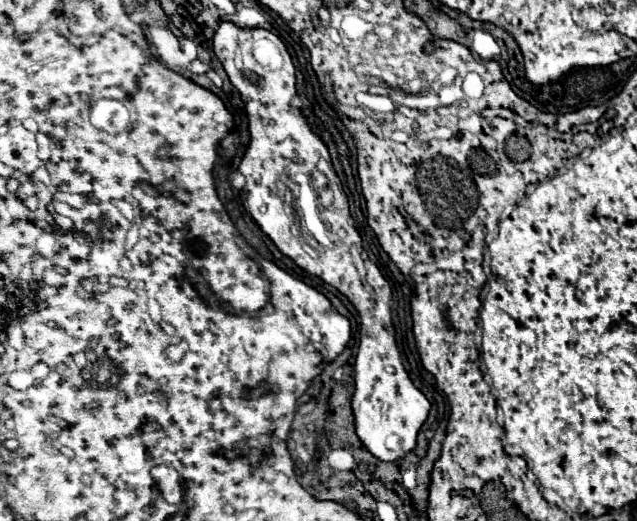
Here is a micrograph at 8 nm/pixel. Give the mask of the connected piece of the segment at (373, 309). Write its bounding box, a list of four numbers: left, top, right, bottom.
[212,22,430,462]

